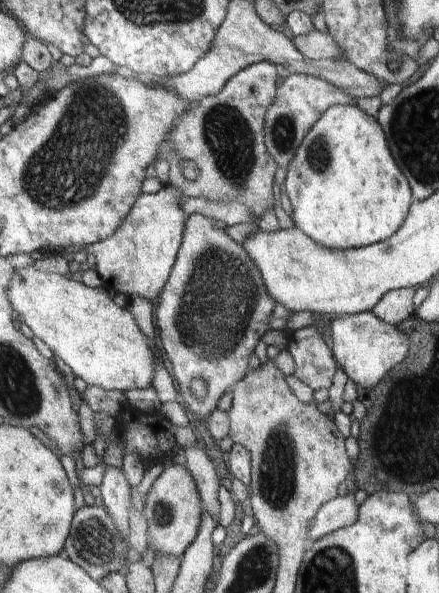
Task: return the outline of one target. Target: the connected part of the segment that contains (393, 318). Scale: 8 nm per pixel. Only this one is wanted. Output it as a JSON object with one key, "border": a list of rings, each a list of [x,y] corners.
{"border":[[[409,286],[409,288],[395,288],[383,294],[379,302],[371,308],[371,312],[383,322],[396,325],[408,316],[412,315],[414,306],[412,305],[413,293],[419,286]]]}

